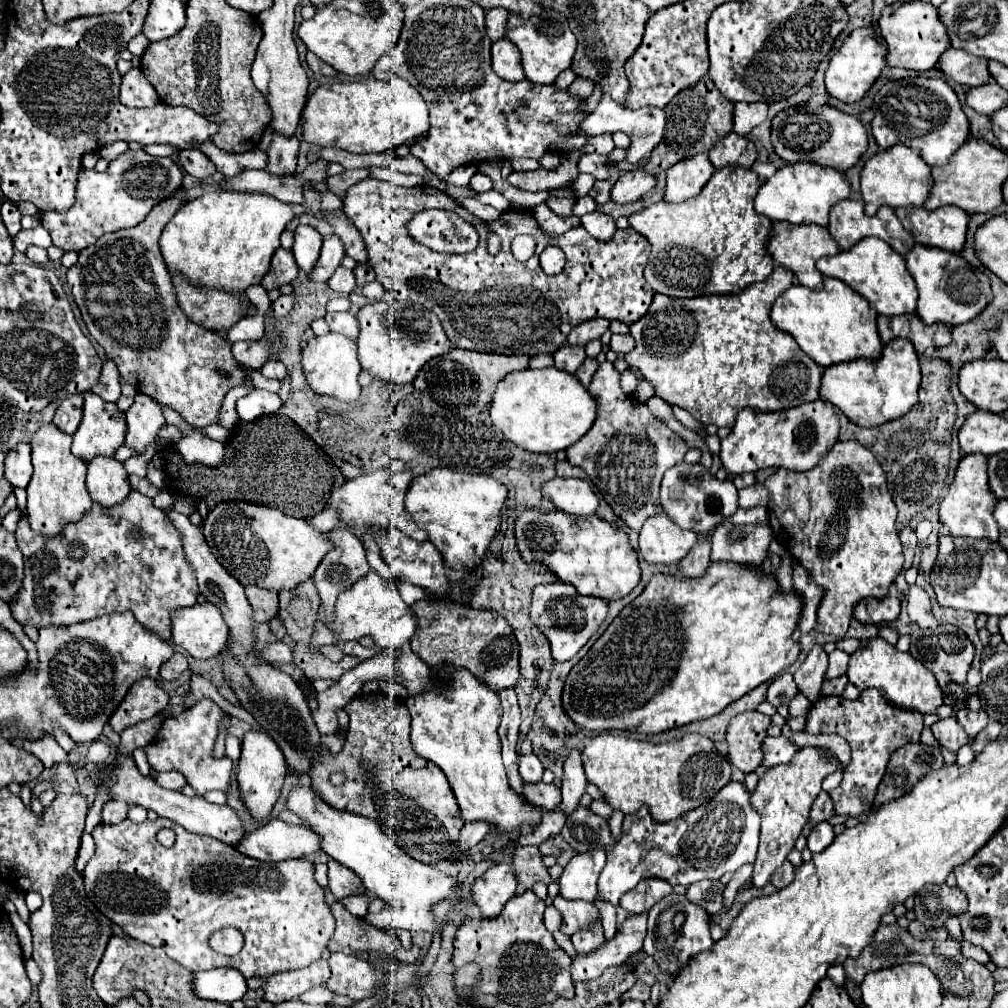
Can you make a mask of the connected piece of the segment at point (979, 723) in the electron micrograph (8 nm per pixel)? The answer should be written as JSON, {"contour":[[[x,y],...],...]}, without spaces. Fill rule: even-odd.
{"contour":[[[960,709],[960,711],[956,711],[956,719],[958,719],[960,727],[968,733],[970,739],[974,739],[988,725],[988,715],[984,711]]]}

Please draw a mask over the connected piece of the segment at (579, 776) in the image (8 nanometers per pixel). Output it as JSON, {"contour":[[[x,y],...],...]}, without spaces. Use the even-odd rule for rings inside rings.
{"contour":[[[574,747],[568,755],[568,761],[564,761],[564,775],[562,775],[562,803],[560,809],[566,813],[572,813],[580,801],[580,797],[586,793],[588,779],[584,777],[580,751]]]}

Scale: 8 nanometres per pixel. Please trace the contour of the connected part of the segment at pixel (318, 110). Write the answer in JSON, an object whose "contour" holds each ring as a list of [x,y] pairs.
{"contour":[[[394,77],[390,83],[378,79],[356,79],[348,83],[324,83],[304,107],[304,139],[320,147],[340,147],[350,153],[384,153],[400,147],[402,143],[426,133],[430,129],[430,113],[420,93],[404,79]]]}

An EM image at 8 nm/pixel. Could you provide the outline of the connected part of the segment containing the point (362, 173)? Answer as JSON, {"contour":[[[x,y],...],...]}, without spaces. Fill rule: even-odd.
{"contour":[[[362,167],[362,169],[352,169],[352,171],[344,171],[342,175],[328,177],[328,189],[330,189],[336,197],[344,199],[344,197],[346,197],[346,191],[348,191],[352,185],[356,185],[356,183],[368,179],[368,177],[370,177],[370,169],[366,169],[366,167]]]}

